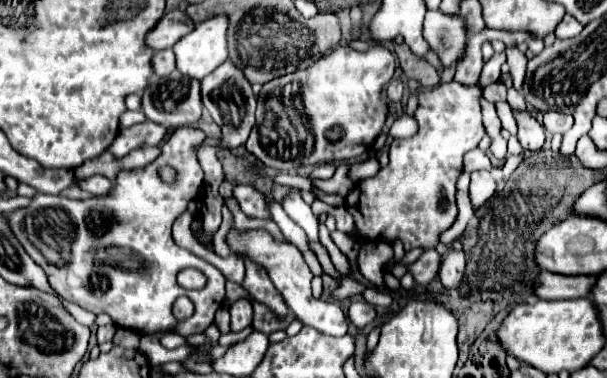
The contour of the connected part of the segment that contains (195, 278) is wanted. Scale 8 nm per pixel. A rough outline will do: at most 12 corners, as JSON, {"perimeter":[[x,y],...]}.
{"perimeter":[[181,270],[177,282],[187,290],[198,290],[207,279],[199,270]]}

